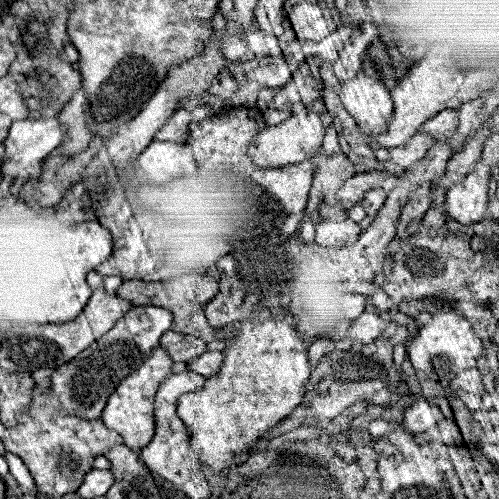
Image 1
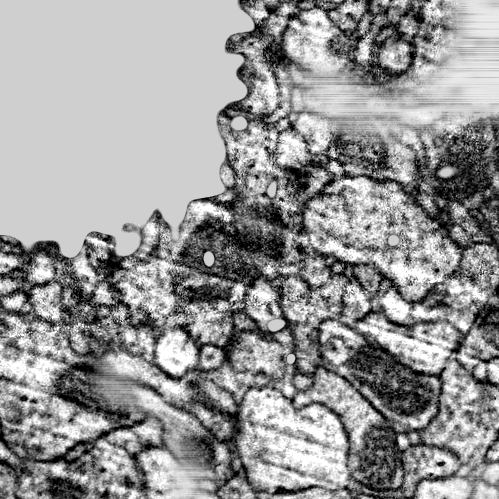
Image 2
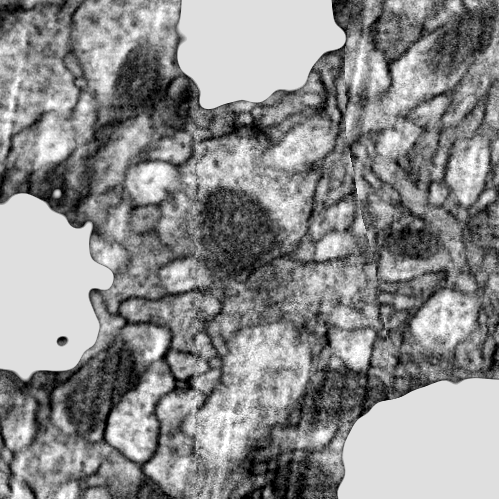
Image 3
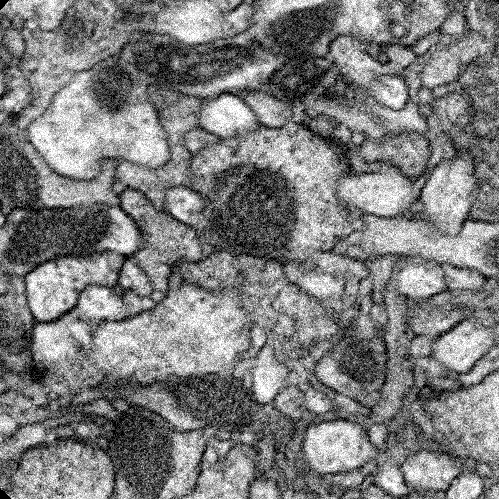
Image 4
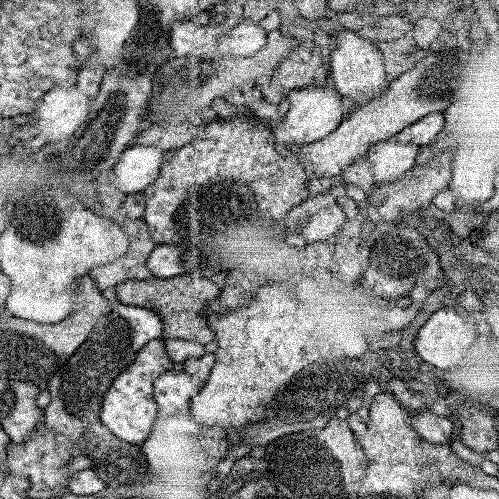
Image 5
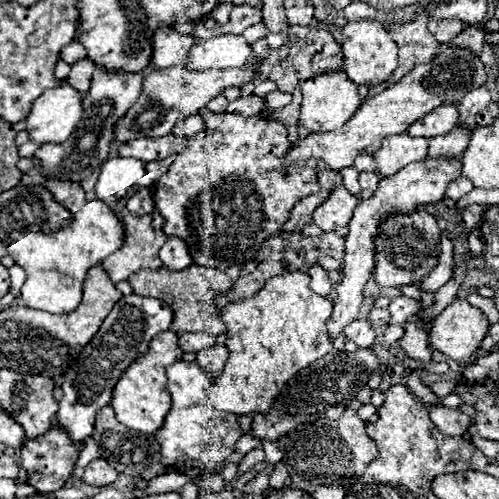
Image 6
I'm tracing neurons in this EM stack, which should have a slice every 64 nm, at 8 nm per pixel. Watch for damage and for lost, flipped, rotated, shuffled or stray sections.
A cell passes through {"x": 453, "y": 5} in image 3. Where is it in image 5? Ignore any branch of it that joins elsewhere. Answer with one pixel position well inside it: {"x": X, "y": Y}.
{"x": 458, "y": 39}

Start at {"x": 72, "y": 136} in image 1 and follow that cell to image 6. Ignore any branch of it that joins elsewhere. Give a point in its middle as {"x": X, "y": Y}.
{"x": 82, "y": 72}

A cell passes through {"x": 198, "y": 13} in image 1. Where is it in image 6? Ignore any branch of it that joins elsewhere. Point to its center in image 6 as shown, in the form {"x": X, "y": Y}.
{"x": 118, "y": 15}

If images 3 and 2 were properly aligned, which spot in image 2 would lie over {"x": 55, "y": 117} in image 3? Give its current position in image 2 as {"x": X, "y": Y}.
{"x": 127, "y": 464}

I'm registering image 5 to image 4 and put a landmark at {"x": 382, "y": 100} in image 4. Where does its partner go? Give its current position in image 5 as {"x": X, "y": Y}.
{"x": 247, "y": 50}

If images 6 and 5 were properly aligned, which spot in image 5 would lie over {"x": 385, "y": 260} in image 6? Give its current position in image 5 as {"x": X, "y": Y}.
{"x": 371, "y": 269}

